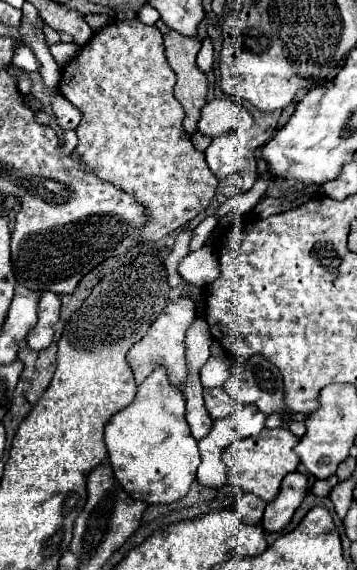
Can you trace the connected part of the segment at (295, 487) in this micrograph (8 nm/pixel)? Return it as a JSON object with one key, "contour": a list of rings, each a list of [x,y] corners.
{"contour":[[[289,472],[283,482],[281,482],[281,490],[275,496],[275,500],[271,500],[265,508],[261,526],[267,532],[277,532],[283,530],[293,512],[299,508],[301,500],[305,498],[305,494],[309,492],[309,478],[303,472]]]}

